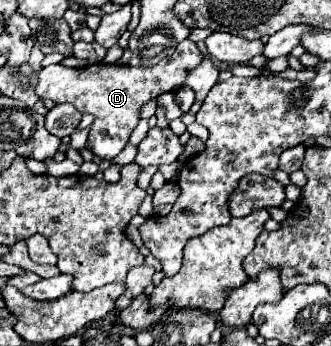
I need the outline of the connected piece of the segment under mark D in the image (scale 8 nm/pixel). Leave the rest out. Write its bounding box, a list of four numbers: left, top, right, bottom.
[36,39,204,159]

